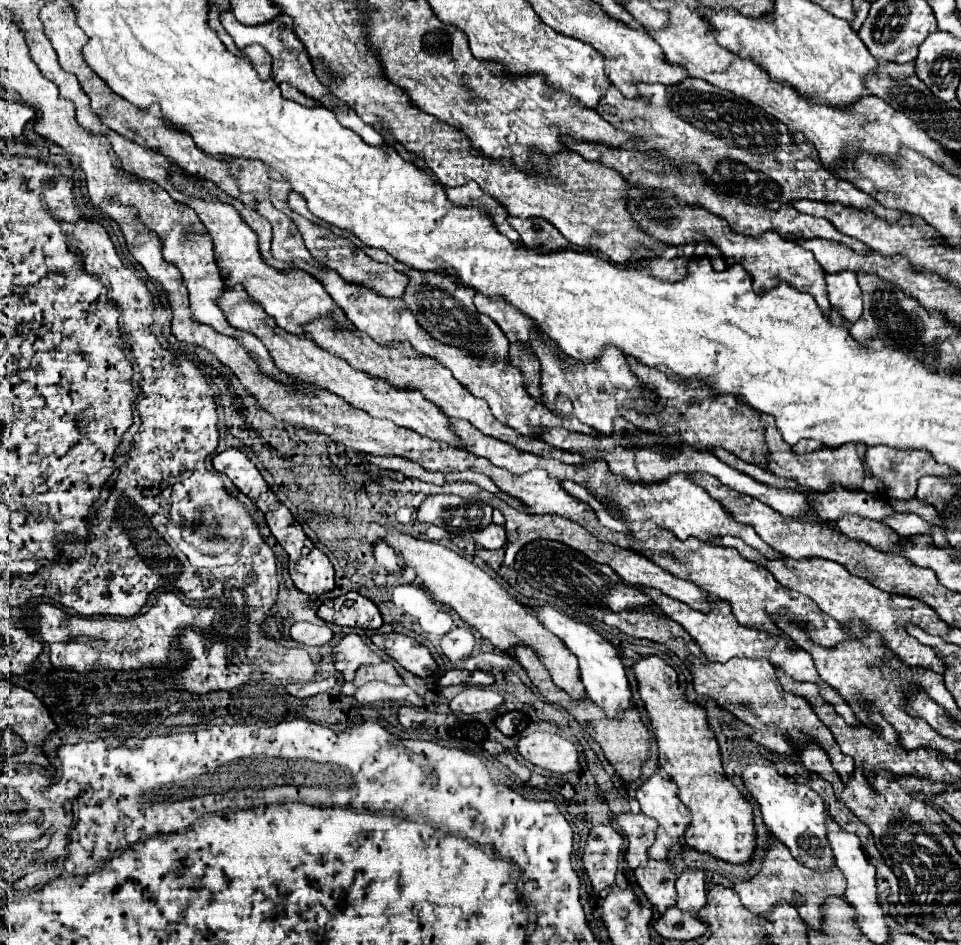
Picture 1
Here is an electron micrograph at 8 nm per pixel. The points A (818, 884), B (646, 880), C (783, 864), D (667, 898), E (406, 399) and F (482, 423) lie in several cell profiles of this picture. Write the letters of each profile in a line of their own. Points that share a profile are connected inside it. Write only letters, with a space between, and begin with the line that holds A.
A C
B D
E
F

